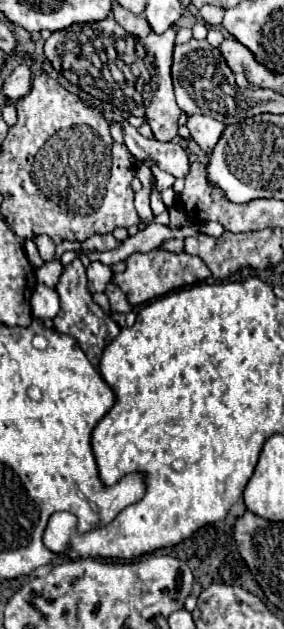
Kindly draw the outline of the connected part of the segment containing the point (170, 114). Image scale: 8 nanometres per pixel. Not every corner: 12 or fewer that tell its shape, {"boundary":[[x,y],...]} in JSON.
{"boundary":[[112,17],[52,33],[70,83],[172,141],[174,37],[138,39]]}

